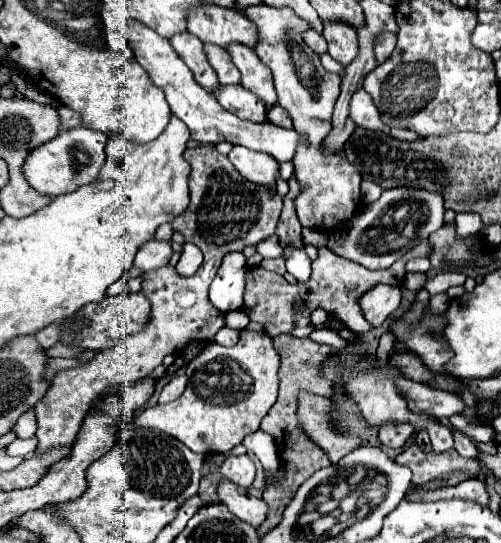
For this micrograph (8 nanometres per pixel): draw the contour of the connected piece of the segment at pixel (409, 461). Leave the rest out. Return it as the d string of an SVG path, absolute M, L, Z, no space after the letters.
M416 443L406 447L396 457L396 463L412 469L412 473L414 473L412 483L414 485L428 483L428 481L440 477L440 473L448 473L448 471L454 471L454 469L464 469L464 471L480 475L478 461L460 457L456 449L450 449L450 451L444 451L444 453L432 453L432 451L428 453L428 451L422 451L420 447L416 447Z

